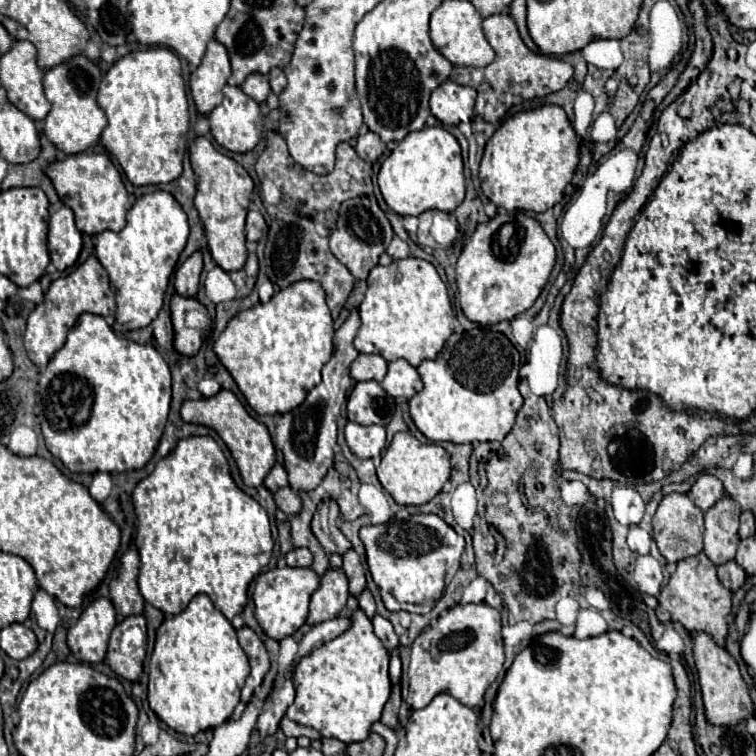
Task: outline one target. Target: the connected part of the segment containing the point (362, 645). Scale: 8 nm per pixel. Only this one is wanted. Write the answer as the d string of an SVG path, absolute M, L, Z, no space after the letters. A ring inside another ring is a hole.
M357 609L349 631L313 649L297 663L293 673L297 693L295 703L287 709L287 717L299 725L321 731L323 737L333 737L343 743L363 741L369 735L369 727L379 721L383 705L391 695L387 669L389 655L367 615Z

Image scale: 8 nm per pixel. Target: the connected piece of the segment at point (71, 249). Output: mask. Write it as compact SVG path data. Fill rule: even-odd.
M61 207L49 219L49 253L51 263L65 271L74 265L81 252L81 231L75 227L73 211L69 207Z

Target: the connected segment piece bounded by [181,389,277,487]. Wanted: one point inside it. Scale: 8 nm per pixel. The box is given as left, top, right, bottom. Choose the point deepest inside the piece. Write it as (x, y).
(248, 440)

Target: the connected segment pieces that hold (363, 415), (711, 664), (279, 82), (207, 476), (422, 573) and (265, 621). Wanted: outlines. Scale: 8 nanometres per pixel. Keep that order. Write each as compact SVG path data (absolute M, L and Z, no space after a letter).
M377 381L357 383L347 401L347 417L359 425L387 425L395 413L395 399Z
M697 631L693 635L693 655L695 655L697 673L699 673L699 683L701 683L707 719L713 721L713 725L733 725L733 723L745 719L747 715L751 715L753 703L749 697L749 689L747 689L747 685L739 673L735 659L727 653L727 649L717 645L709 633Z
M273 67L273 69L271 69L269 81L271 81L271 89L273 89L277 95L279 95L279 93L285 89L285 85L287 85L287 79L285 79L285 75L283 75L283 71L281 71L279 67Z
M213 437L181 439L155 471L137 483L133 505L141 555L139 589L147 603L177 615L197 593L205 593L227 619L245 609L249 583L271 559L271 521L267 511L235 485Z
M405 509L385 525L361 527L359 537L365 545L367 565L385 607L389 611L403 609L421 615L429 613L435 601L443 595L447 559L457 559L465 547L463 537L457 535L439 515L407 513Z
M275 567L261 573L255 581L253 601L255 601L255 617L263 631L281 641L287 635L293 635L307 619L309 599L313 591L319 589L319 575L311 567Z

